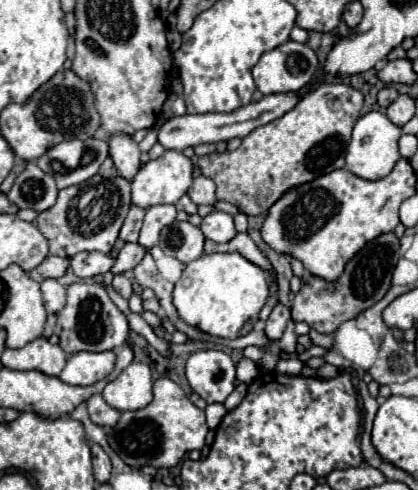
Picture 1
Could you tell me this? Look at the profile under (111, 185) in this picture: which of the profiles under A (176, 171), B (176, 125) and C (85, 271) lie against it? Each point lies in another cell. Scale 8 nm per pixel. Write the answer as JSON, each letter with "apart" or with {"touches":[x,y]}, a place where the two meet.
{"A":{"touches":[131,194]},"B":"apart","C":{"touches":[90,251]}}

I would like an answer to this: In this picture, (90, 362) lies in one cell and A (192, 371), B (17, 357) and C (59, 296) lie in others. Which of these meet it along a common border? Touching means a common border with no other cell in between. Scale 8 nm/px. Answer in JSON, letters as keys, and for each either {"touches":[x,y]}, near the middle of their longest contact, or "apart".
{"A":"apart","B":{"touches":[63,366]},"C":"apart"}

